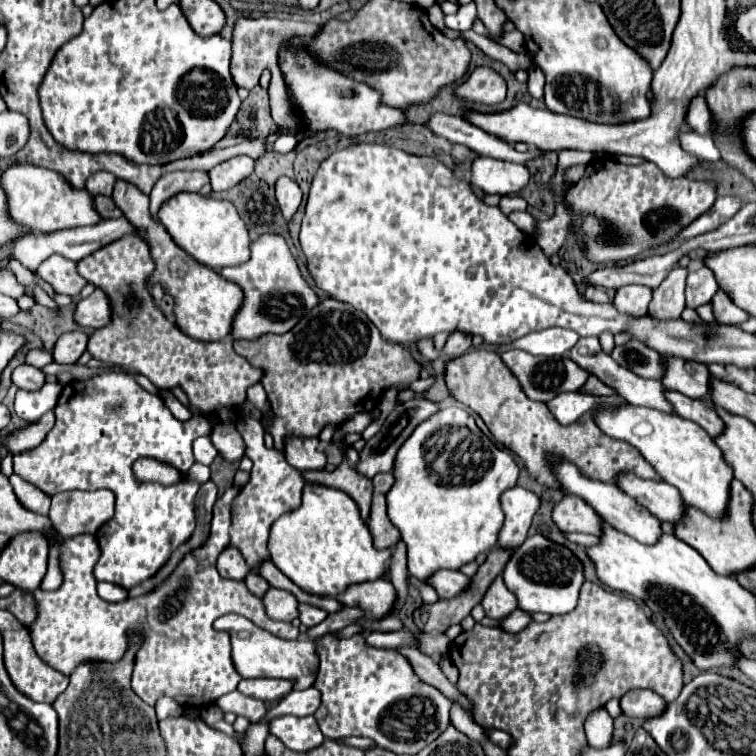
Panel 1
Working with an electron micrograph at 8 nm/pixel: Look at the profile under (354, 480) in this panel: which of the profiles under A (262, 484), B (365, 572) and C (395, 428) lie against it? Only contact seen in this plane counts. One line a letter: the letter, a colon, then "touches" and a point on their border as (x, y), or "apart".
A: touches (306, 478)
B: touches (346, 493)
C: touches (362, 473)

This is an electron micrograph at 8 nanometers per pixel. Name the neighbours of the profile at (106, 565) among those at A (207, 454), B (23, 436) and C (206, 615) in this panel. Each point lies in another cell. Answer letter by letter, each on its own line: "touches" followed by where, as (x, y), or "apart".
A: touches (192, 444)
B: touches (44, 438)
C: touches (98, 558)

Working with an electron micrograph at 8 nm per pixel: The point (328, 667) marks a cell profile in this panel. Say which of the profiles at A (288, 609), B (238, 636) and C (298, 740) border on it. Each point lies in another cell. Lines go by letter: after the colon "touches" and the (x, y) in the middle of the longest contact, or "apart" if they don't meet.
A: apart
B: touches (317, 662)
C: touches (319, 727)

